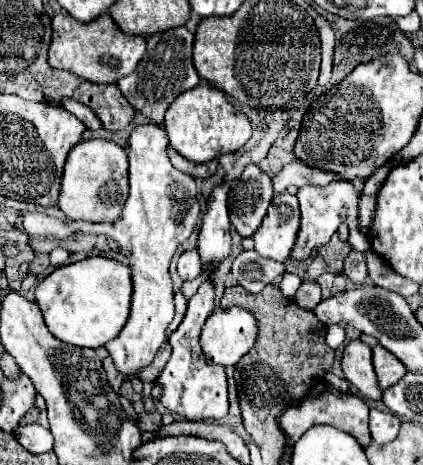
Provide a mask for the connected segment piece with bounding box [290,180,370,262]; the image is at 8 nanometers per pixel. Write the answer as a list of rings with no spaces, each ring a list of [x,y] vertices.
[[[336,180],[336,182],[330,182],[328,186],[322,186],[322,188],[316,188],[316,186],[304,186],[298,190],[298,200],[300,200],[300,230],[298,230],[298,238],[296,238],[296,244],[292,248],[292,254],[290,258],[292,260],[308,260],[312,250],[326,244],[332,234],[338,230],[340,224],[348,224],[350,228],[350,244],[364,252],[370,248],[370,242],[366,238],[366,234],[358,232],[358,224],[356,224],[356,216],[358,216],[358,192],[356,188],[352,186],[352,182],[344,182],[344,180]]]

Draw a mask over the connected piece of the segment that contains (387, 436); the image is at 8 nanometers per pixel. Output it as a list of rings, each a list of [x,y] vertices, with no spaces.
[[[370,410],[368,426],[370,426],[370,434],[372,434],[374,442],[388,444],[396,438],[398,428],[400,428],[400,420],[394,414],[386,414],[386,412],[380,412],[380,410]]]

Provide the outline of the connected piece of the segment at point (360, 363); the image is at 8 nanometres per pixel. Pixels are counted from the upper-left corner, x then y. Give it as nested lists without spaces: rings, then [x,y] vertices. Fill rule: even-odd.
[[[354,340],[344,348],[342,370],[348,384],[352,384],[364,398],[368,400],[382,398],[382,388],[372,368],[372,354],[366,344],[362,344],[360,340]]]

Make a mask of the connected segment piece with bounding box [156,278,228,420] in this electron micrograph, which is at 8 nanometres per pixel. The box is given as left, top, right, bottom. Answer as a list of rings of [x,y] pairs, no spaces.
[[[206,278],[204,284],[198,288],[196,296],[188,302],[186,316],[170,338],[172,356],[156,380],[164,388],[160,396],[162,408],[166,408],[168,412],[180,414],[188,420],[210,420],[210,418],[220,420],[228,414],[228,390],[226,390],[224,368],[208,366],[204,362],[204,354],[198,344],[200,330],[212,312],[214,312],[214,288],[212,288],[210,278]]]

